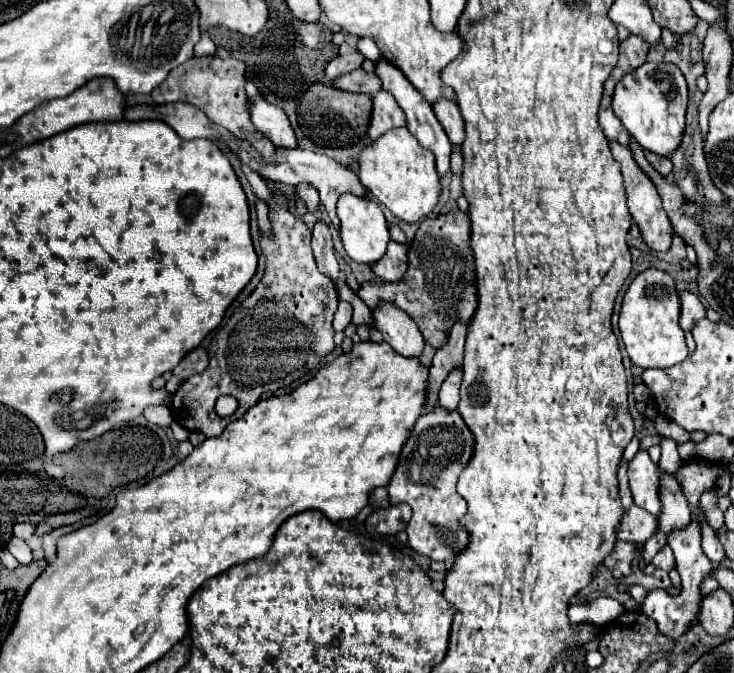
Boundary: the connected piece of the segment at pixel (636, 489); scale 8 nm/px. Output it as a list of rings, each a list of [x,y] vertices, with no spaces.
[[[638,451],[636,457],[628,463],[628,479],[634,503],[654,517],[660,517],[662,513],[660,473],[660,465],[654,463],[646,451]]]

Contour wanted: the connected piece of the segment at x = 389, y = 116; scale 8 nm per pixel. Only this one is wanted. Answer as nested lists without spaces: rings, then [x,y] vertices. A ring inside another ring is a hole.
[[[380,89],[378,93],[372,95],[372,113],[370,113],[370,125],[368,125],[368,133],[366,133],[368,139],[374,141],[382,133],[386,133],[394,127],[402,127],[404,123],[406,123],[406,117],[388,91]]]

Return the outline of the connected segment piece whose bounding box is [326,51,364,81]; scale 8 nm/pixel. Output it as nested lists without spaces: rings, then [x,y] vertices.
[[[352,51],[352,53],[346,53],[346,55],[338,55],[338,57],[334,57],[328,63],[326,75],[332,81],[332,77],[338,77],[342,73],[348,73],[348,71],[354,71],[354,69],[362,67],[362,63],[364,63],[364,55],[360,51]]]

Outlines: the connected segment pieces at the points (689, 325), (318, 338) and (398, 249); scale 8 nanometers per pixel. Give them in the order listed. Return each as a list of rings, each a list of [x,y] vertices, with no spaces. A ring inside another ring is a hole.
[[[688,291],[680,293],[680,303],[682,303],[682,317],[680,317],[680,327],[690,333],[694,329],[694,325],[706,317],[706,309],[700,303],[700,299]]]
[[[272,197],[270,201],[274,235],[262,235],[260,239],[266,255],[266,273],[260,285],[210,341],[208,369],[184,381],[172,395],[172,417],[188,431],[218,437],[230,421],[240,419],[262,395],[274,395],[316,371],[334,349],[332,317],[338,307],[336,285],[318,271],[310,247],[310,229],[300,217],[286,211],[284,201],[284,197]],[[220,395],[238,399],[238,411],[232,417],[222,419],[214,413],[214,403]]]
[[[390,241],[386,257],[382,257],[378,265],[372,265],[372,271],[384,281],[400,281],[400,277],[408,269],[408,251],[410,251],[408,245]]]

